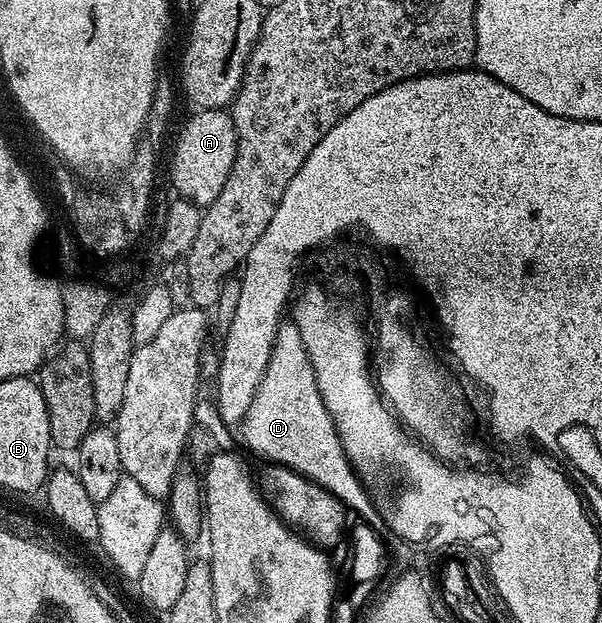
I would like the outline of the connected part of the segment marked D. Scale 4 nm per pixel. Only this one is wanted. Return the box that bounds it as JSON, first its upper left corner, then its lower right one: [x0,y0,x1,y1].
[237,321,378,527]

